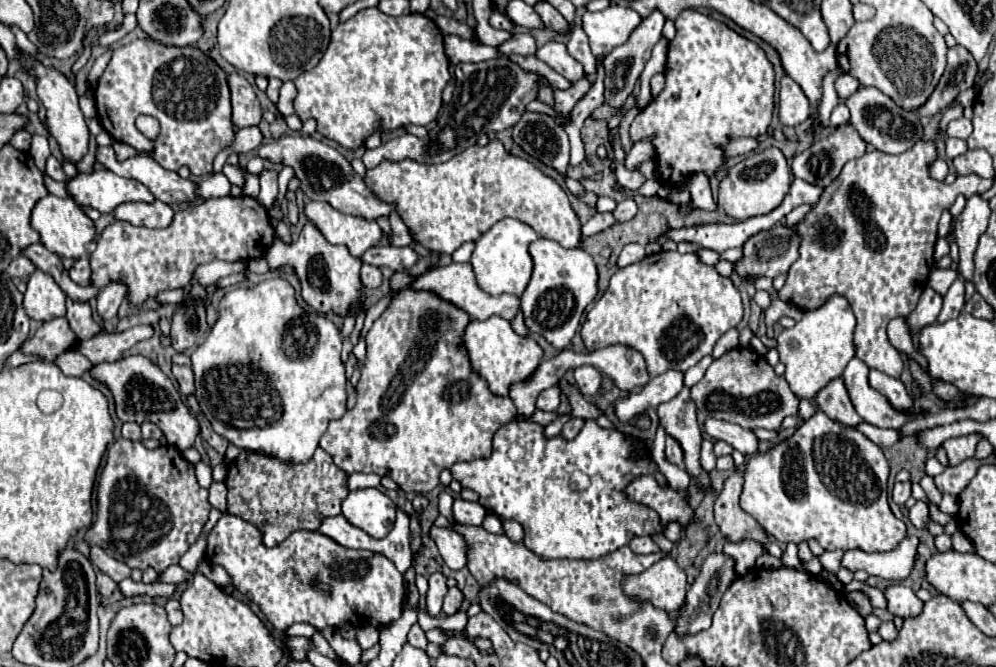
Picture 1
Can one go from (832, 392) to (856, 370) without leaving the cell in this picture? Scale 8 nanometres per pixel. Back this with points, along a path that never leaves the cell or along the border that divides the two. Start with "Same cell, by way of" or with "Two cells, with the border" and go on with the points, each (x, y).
Two cells, with the border (842, 377), (857, 413), (864, 420)

